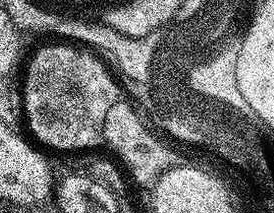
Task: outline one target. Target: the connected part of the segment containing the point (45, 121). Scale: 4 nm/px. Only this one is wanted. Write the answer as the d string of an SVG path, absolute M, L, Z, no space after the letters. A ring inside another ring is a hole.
M73 43L51 44L55 45L47 46L41 53L41 73L27 74L25 82L21 81L19 85L20 108L33 109L29 113L33 126L27 130L28 136L34 142L44 146L46 150L58 149L61 153L77 153L80 149L108 150L110 148L106 130L108 113L115 105L127 100L125 90L119 84L118 78L111 72L110 66L104 61L105 66L96 52L85 47L78 47Z

